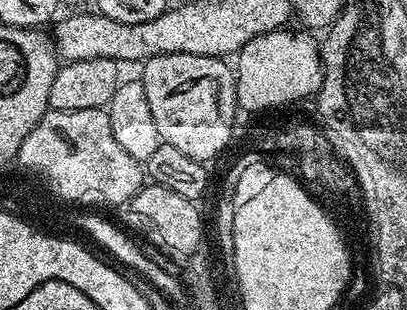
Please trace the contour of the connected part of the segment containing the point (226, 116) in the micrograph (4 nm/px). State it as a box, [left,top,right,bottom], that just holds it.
[139,54,239,163]

